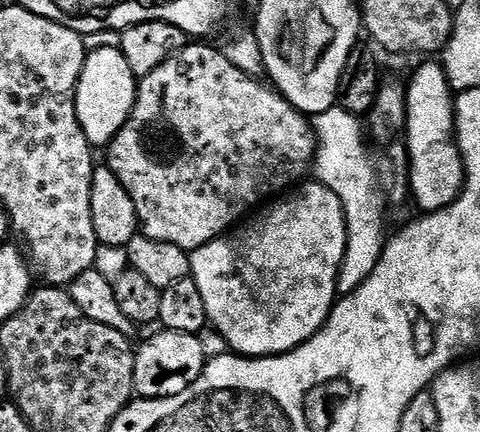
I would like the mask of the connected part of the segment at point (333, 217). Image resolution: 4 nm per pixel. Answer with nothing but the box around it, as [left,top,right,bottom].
[190,181,348,357]

